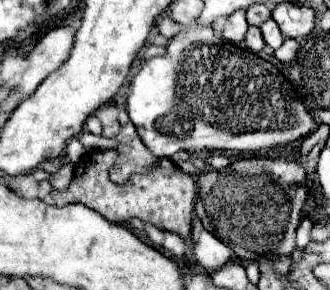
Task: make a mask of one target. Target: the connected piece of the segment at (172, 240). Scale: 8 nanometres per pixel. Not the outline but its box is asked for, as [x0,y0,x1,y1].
[164,232,186,256]

